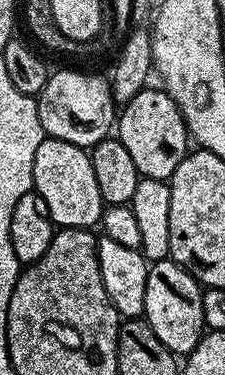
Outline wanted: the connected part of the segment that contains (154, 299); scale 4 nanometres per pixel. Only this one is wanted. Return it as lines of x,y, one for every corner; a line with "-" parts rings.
172,260
150,262
147,272
147,291
144,292
144,320
160,336
160,344
167,346
176,356
190,354
204,333
204,308
202,307
203,287
182,266
177,266

